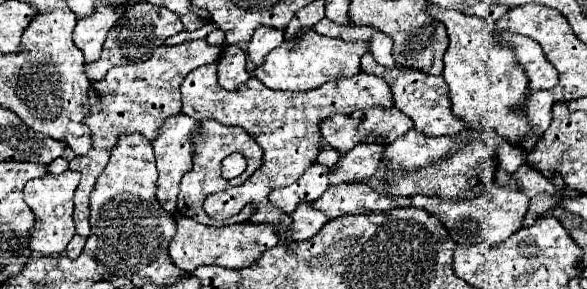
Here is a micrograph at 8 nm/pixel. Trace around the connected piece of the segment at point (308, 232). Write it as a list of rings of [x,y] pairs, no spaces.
[[[301,202],[293,212],[293,240],[309,240],[313,238],[325,224],[327,214],[315,206],[315,202]]]

